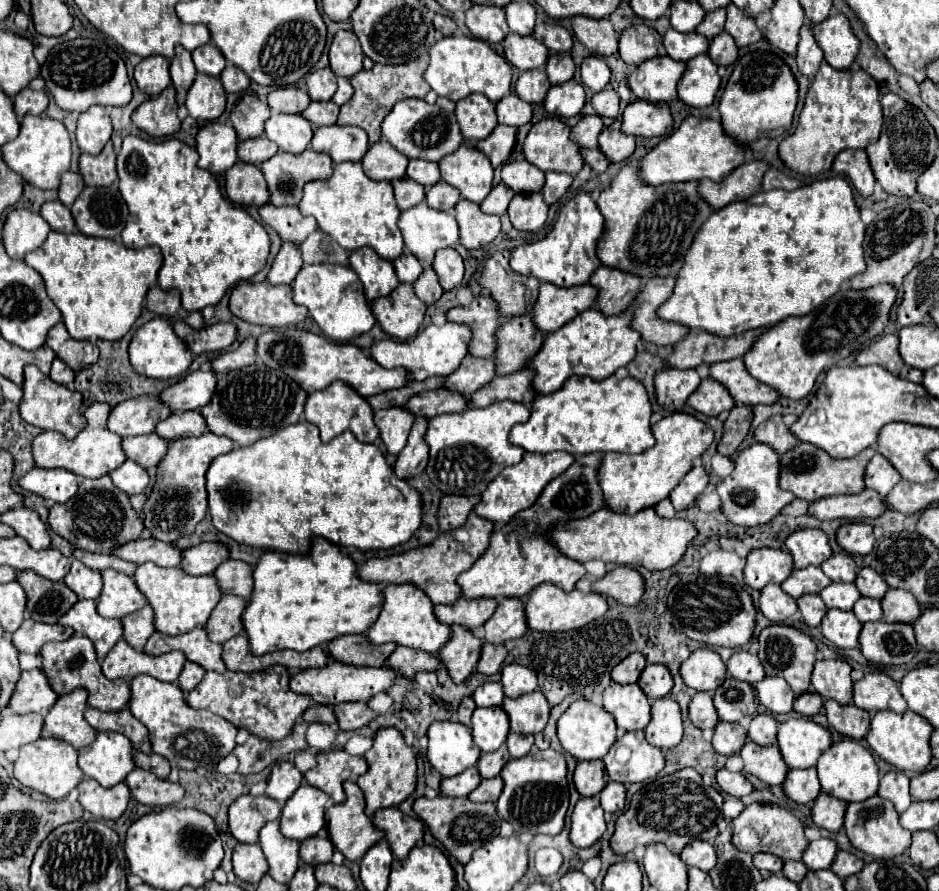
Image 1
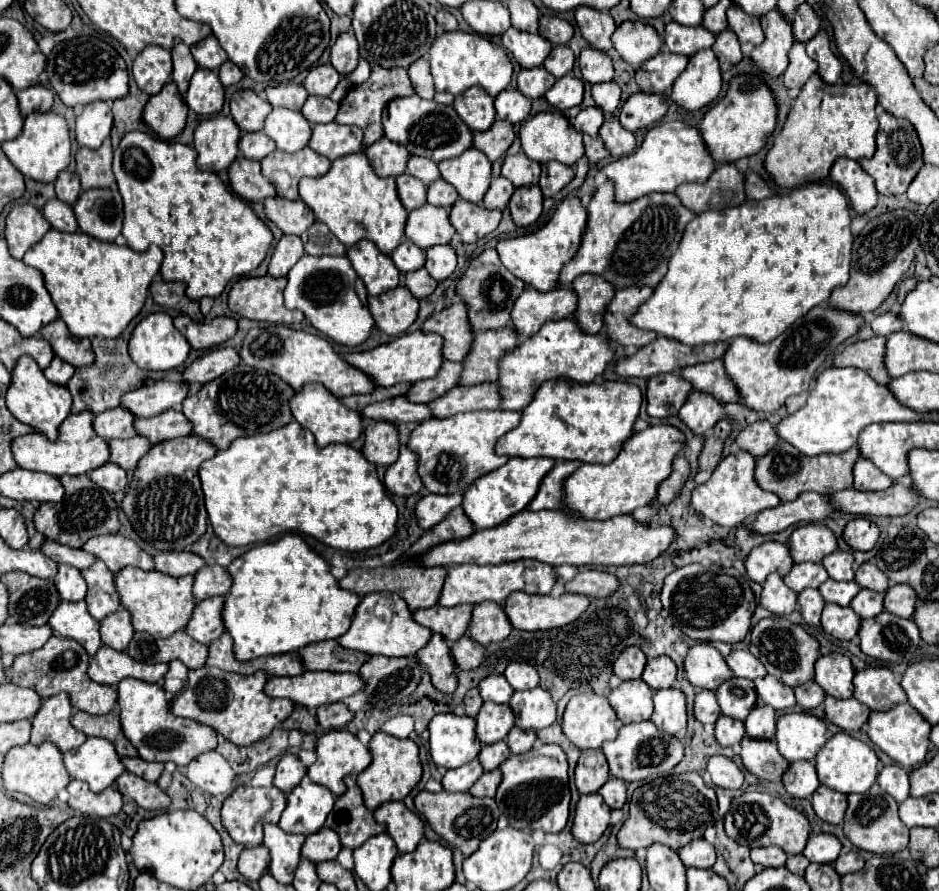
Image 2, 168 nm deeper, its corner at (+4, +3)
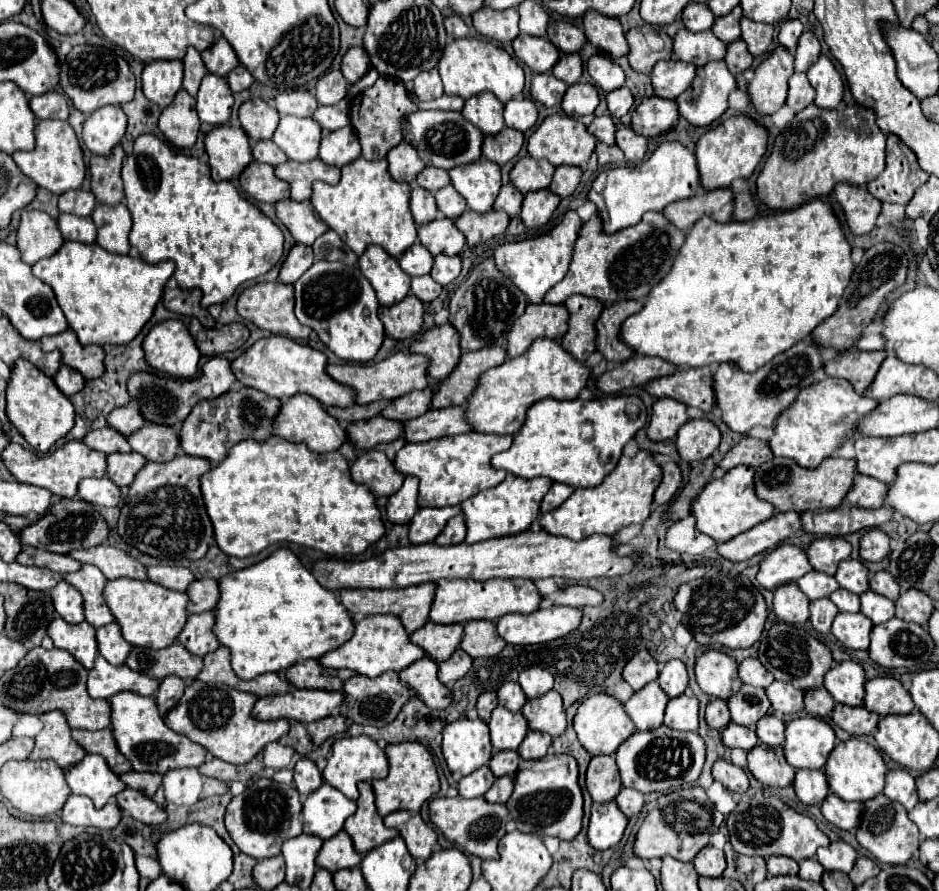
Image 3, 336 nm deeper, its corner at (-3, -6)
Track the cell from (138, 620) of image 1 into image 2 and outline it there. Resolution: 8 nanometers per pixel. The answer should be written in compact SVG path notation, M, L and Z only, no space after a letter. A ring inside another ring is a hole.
M122 607L116 613L104 617L100 621L100 633L102 633L102 643L110 645L112 649L126 651L128 643L132 641L134 629L132 629L132 615Z

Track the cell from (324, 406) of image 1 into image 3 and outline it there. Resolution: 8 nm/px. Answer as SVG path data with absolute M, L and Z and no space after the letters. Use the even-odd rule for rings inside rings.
M295 394L289 400L285 400L279 408L279 418L275 418L275 420L277 420L277 424L275 424L273 436L279 436L279 438L291 440L291 442L305 442L307 448L313 452L337 450L347 440L347 434L339 426L339 422L333 416L329 416L325 412L325 408L319 402L315 402L315 398L311 398L307 394Z

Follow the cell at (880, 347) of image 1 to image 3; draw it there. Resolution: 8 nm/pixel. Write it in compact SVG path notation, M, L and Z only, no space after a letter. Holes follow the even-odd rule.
M877 350L877 352L841 352L835 360L827 360L823 364L825 372L829 376L837 376L837 378L845 378L847 382L851 382L851 386L863 394L865 388L873 382L881 362L885 360L887 352L885 350Z

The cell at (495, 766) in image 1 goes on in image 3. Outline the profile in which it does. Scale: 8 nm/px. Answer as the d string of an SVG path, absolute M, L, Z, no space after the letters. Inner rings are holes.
M501 750L497 754L493 754L489 768L491 772L499 778L499 776L515 776L517 768L519 768L519 752L515 750Z

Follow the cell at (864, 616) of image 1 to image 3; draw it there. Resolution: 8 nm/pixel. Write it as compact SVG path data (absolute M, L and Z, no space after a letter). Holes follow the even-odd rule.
M867 590L861 594L861 612L871 618L873 624L883 624L895 616L895 602L873 590Z

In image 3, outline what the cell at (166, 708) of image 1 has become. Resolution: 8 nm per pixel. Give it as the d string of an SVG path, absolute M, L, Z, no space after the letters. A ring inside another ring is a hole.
M119 692L111 698L111 730L115 744L121 754L127 756L135 772L157 772L165 774L173 768L201 766L207 750L191 742L189 738L173 732L161 718L153 696L139 696L135 692Z

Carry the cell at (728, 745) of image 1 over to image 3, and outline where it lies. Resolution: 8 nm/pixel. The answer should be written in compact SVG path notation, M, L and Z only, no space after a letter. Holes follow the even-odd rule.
M729 722L729 726L721 732L721 736L723 736L725 746L741 748L741 750L751 750L759 742L753 728L745 728L745 726L739 726L735 722Z

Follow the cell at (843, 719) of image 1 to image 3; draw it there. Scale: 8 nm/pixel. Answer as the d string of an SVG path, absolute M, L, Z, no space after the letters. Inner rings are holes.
M835 704L833 722L853 736L865 736L865 734L871 734L873 730L877 730L879 716L873 712L867 712L863 706L853 708L853 706L845 706L845 704Z

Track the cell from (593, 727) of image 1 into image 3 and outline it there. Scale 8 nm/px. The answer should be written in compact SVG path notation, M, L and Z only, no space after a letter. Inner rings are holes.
M593 694L589 696L577 710L575 720L573 720L573 728L579 736L579 742L585 750L589 750L593 756L597 754L609 754L613 756L615 750L635 732L635 724L631 722L631 718L627 716L623 704L609 696L609 694Z

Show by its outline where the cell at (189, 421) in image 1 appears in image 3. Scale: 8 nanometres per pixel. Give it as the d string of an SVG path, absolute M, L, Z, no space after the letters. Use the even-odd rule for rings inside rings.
M147 424L127 438L133 452L149 462L169 462L179 454L179 436L171 426Z

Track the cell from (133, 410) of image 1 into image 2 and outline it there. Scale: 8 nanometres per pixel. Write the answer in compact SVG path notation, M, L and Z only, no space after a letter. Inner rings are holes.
M122 407L106 409L94 417L94 431L104 439L128 439L136 437L134 413L128 413Z

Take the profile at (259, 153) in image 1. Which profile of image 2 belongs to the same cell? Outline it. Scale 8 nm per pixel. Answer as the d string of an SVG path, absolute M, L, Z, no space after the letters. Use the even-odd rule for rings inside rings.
M256 131L256 133L242 133L240 137L240 153L248 159L256 159L260 161L262 157L266 157L268 153L272 153L276 149L274 141L264 133L264 131Z

